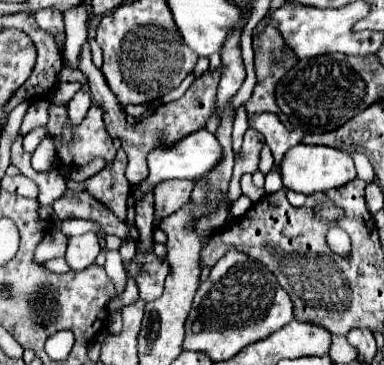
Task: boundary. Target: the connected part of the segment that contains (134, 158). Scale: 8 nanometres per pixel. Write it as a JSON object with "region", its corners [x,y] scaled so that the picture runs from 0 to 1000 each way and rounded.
{"region":[[[232,115],[216,121],[211,132],[211,148],[206,148],[206,192],[221,203],[227,225],[232,225],[232,252],[242,263],[242,274],[268,296],[268,323],[273,323],[273,340],[279,340],[279,367],[289,378],[310,378],[315,395],[320,395],[320,411],[331,416],[331,433],[336,433],[336,449],[331,449],[331,466],[326,466],[326,488],[336,493],[341,510],[367,504],[388,477],[383,477],[383,422],[404,405],[404,400],[445,400],[445,389],[518,356],[534,345],[534,334],[544,329],[544,318],[555,312],[555,296],[560,296],[560,258],[565,258],[565,230],[570,230],[570,186],[560,197],[534,197],[523,214],[513,214],[492,247],[456,279],[435,279],[435,285],[419,285],[404,307],[383,312],[372,329],[362,329],[357,340],[331,340],[320,329],[320,296],[310,285],[302,263],[273,214],[268,214],[268,197],[258,186],[242,181],[237,170],[237,132],[232,132]]]}

